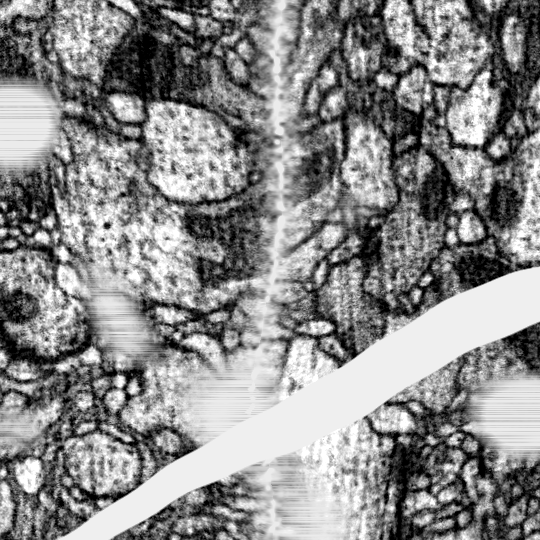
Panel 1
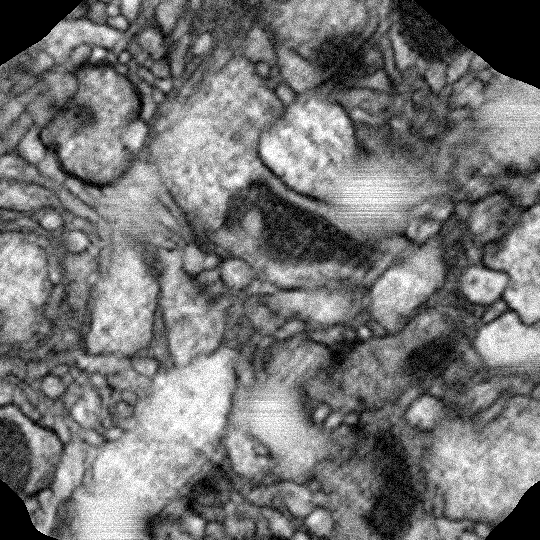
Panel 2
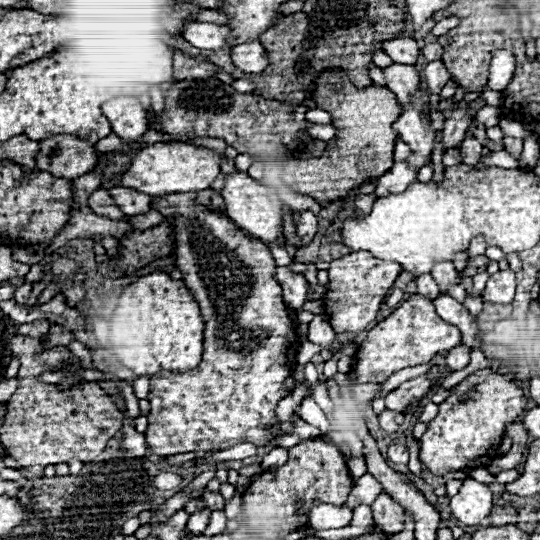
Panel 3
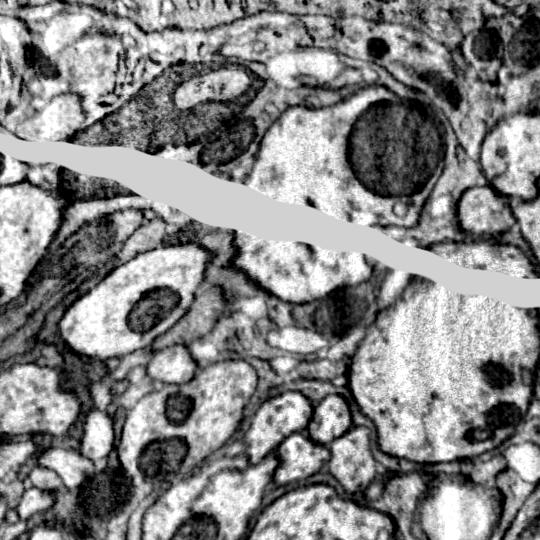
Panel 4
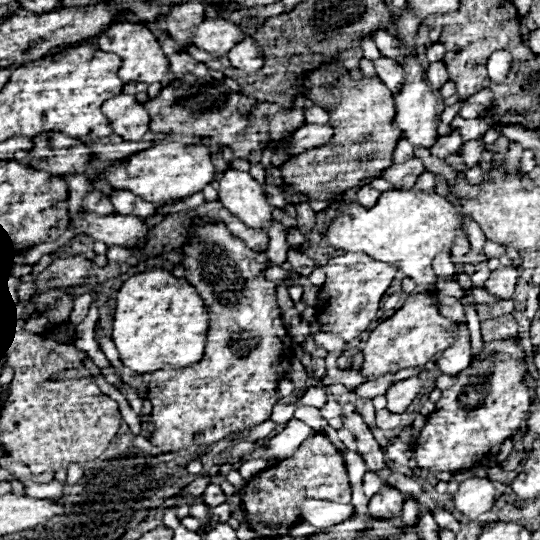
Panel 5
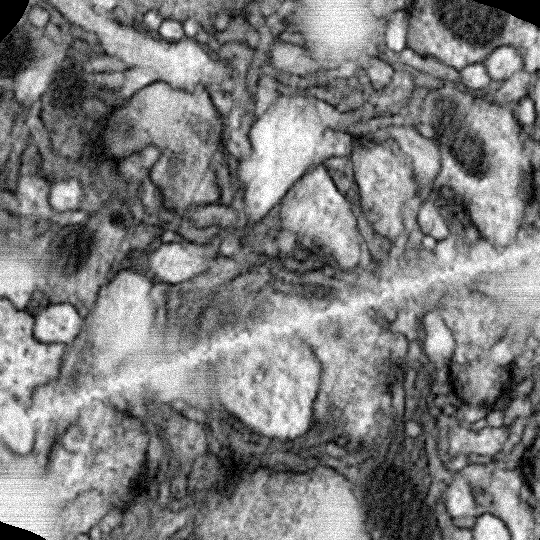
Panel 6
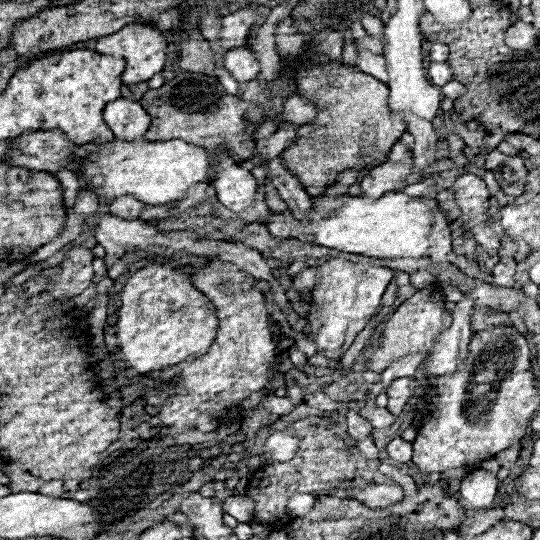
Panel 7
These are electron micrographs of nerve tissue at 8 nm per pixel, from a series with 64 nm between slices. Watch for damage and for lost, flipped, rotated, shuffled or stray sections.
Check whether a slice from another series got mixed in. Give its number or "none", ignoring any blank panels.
4

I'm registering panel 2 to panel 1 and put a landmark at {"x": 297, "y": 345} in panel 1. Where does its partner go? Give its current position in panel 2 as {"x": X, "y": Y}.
{"x": 218, "y": 362}

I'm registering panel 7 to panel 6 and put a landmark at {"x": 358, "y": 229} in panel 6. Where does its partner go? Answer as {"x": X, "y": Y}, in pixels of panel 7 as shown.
{"x": 357, "y": 334}

